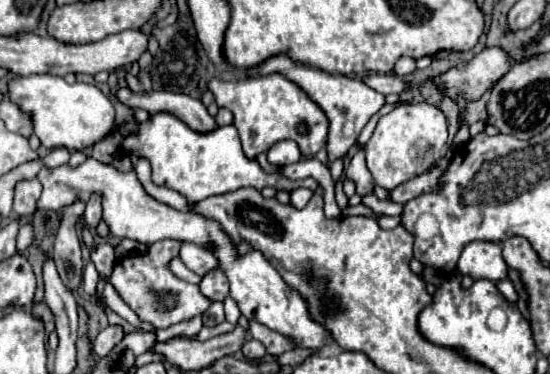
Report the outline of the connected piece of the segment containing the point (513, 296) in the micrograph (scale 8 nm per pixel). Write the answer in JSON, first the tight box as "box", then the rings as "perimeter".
{"box":[497,279,519,303],"perimeter":[[[507,279],[507,281],[499,281],[497,283],[497,289],[503,293],[503,297],[509,301],[509,303],[515,303],[517,299],[519,299],[519,293],[517,293],[517,289],[515,289],[515,285]]]}

